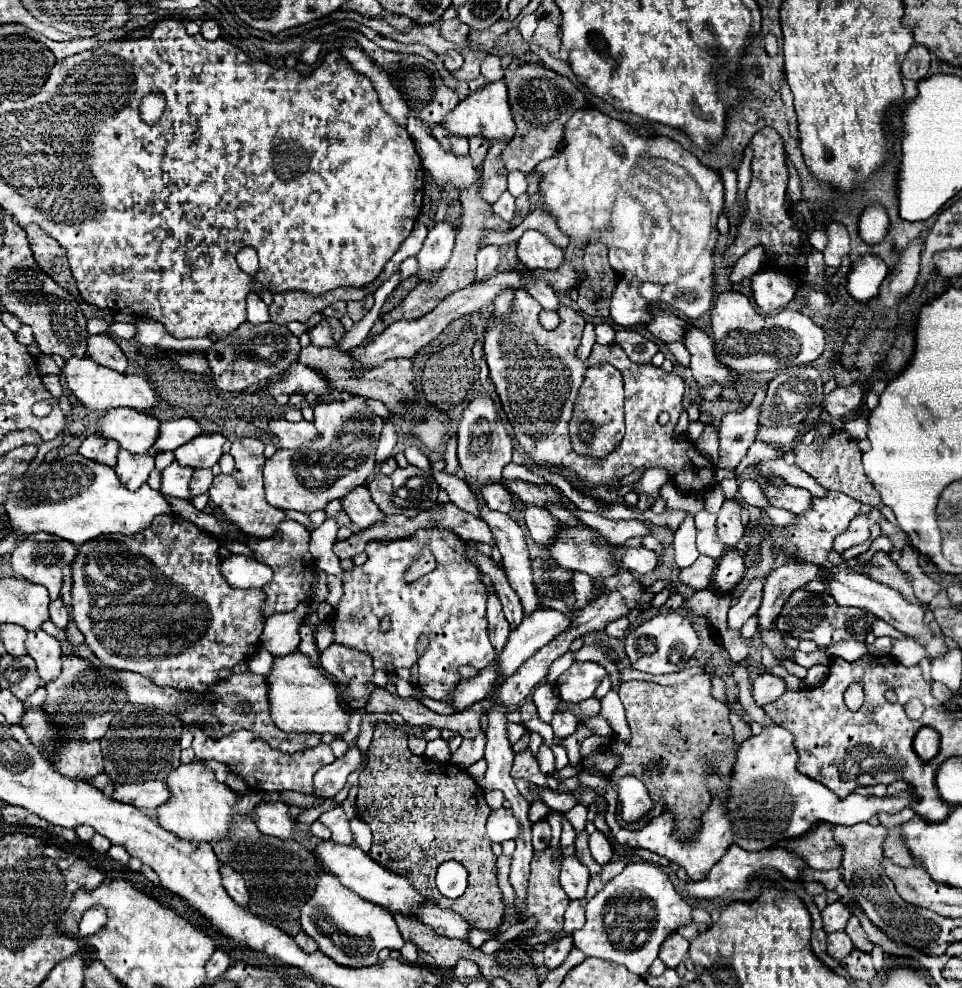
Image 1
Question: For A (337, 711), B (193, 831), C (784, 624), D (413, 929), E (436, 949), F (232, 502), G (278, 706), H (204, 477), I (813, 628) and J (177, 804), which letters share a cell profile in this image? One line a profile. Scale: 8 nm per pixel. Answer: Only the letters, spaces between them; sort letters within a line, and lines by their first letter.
A G
B J
C I
D E
F
H

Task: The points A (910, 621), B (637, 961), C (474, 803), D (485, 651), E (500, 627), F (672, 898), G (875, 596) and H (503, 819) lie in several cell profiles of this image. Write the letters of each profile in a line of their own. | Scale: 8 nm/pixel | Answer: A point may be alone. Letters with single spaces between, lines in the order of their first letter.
A G
B F
C
D
E
H

